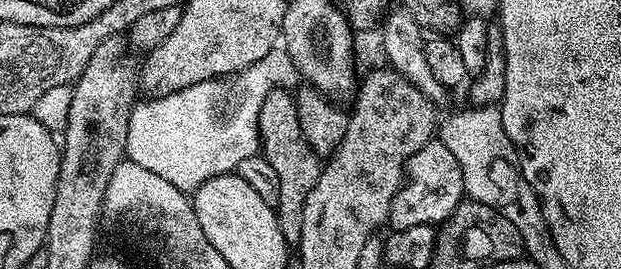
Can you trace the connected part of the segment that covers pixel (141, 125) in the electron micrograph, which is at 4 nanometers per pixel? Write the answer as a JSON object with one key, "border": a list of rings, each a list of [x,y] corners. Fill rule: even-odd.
{"border":[[[248,67],[241,73],[245,75],[241,86],[249,90],[249,102],[245,102],[233,118],[223,118],[219,122],[217,114],[213,114],[213,102],[217,102],[217,90],[213,90],[213,86],[191,84],[191,88],[183,88],[174,94],[145,100],[141,118],[133,116],[129,119],[125,149],[128,161],[161,176],[167,184],[180,188],[190,186],[193,192],[215,176],[234,173],[239,160],[247,160],[258,153],[253,146],[245,150],[245,142],[253,142],[253,122],[259,124],[263,100],[272,90],[278,89],[277,78],[253,78],[253,70]]]}

